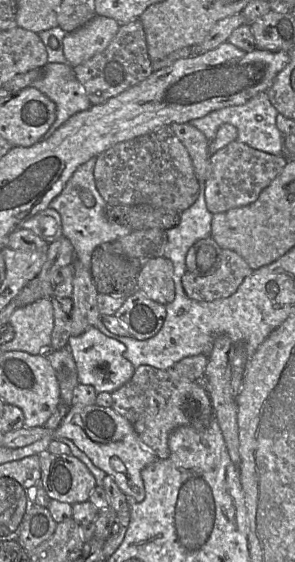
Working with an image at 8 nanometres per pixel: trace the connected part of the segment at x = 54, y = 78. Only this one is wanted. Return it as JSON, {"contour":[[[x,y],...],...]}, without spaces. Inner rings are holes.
{"contour":[[[57,26],[37,34],[45,46],[48,63],[41,68],[41,76],[32,83],[31,87],[41,91],[56,105],[56,119],[41,138],[41,140],[44,140],[49,138],[72,115],[89,109],[92,104],[86,95],[84,87],[76,78],[73,68],[67,64],[67,59],[64,56],[63,39],[68,33]],[[51,37],[56,37],[58,39],[59,47],[57,49],[51,48],[49,44]]]}

